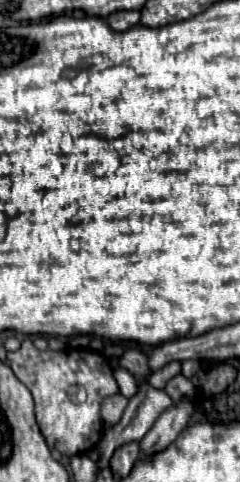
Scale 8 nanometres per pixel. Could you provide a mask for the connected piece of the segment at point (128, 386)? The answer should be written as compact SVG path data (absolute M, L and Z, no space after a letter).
M122 368L114 370L114 378L116 378L118 386L120 386L120 392L126 398L132 398L136 394L136 380L134 380L134 376L128 370L122 370Z

